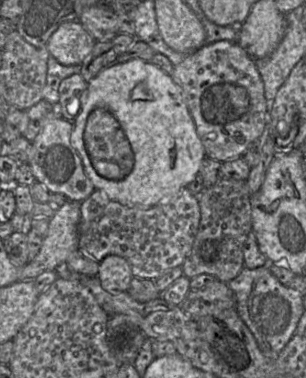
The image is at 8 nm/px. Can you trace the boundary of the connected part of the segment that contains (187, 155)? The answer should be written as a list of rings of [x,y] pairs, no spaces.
[[[132,59],[126,62],[114,62],[111,66],[101,71],[89,83],[87,89],[80,95],[81,111],[75,119],[71,142],[79,153],[84,170],[96,190],[104,191],[108,198],[131,208],[151,208],[159,203],[172,198],[180,191],[187,188],[195,177],[200,174],[202,161],[206,157],[203,144],[197,134],[194,120],[187,108],[182,89],[174,82],[173,78],[161,68],[141,59]]]

